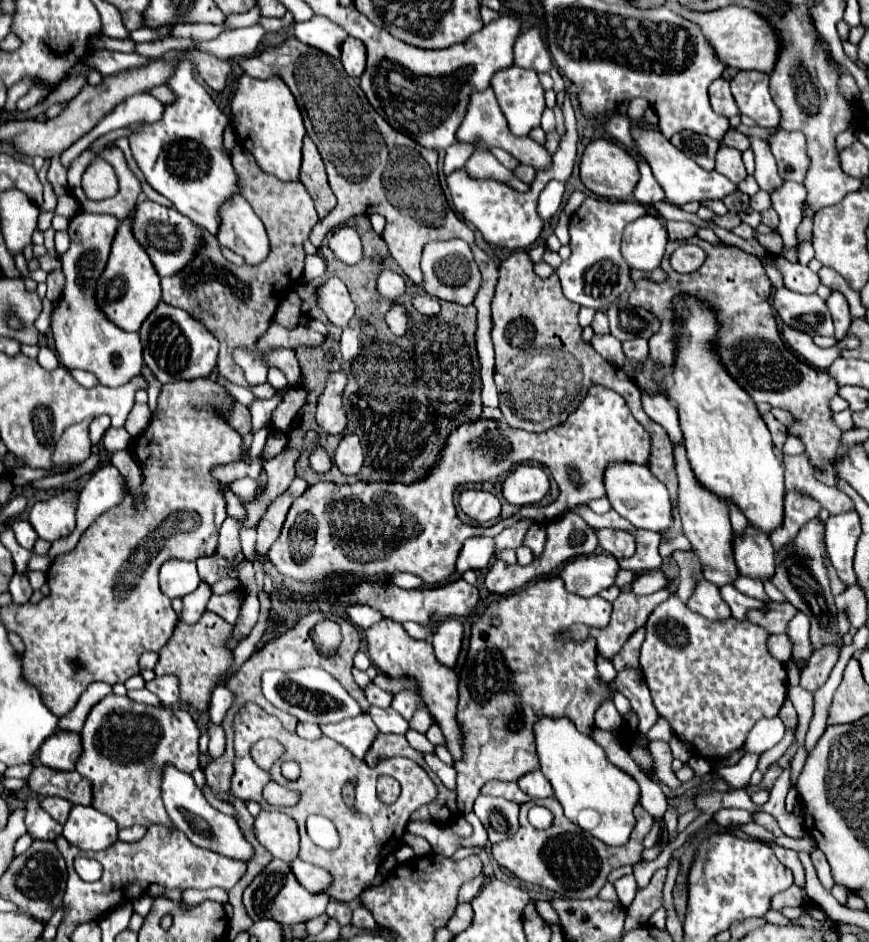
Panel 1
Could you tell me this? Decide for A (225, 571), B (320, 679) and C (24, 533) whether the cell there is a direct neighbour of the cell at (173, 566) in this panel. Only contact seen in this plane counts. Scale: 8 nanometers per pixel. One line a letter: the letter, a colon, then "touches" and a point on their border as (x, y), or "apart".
A: touches (197, 570)
B: apart
C: apart

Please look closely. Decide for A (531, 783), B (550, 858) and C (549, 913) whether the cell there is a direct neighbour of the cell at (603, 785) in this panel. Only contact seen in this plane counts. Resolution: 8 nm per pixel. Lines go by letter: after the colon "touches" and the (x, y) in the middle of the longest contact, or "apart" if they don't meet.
A: touches (547, 780)
B: touches (629, 834)
C: apart

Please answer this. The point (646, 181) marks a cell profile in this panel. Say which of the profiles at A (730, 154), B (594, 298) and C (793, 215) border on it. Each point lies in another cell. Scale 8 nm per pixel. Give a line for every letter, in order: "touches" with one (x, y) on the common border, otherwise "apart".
A: apart
B: touches (640, 203)
C: apart

